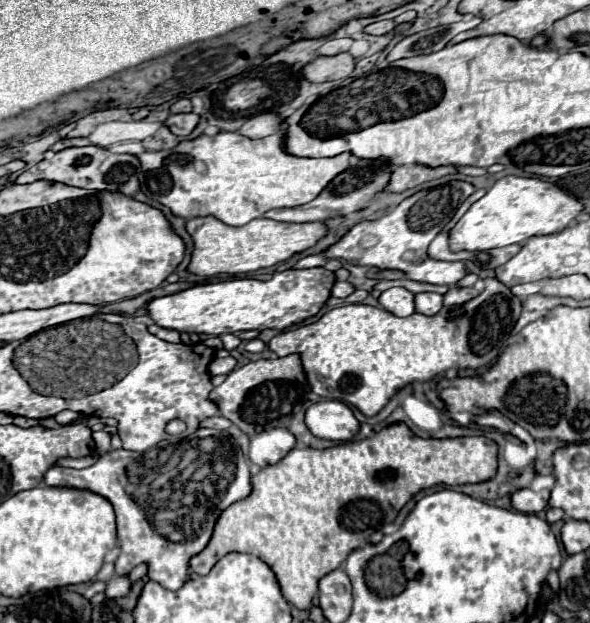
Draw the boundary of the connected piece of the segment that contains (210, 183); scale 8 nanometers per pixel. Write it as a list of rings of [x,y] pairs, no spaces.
[[[221,131],[215,137],[201,135],[195,141],[183,141],[169,151],[139,155],[143,167],[139,181],[141,191],[169,207],[173,215],[185,219],[213,215],[227,225],[245,225],[269,209],[309,203],[339,171],[351,167],[349,157],[349,153],[323,159],[293,157],[283,149],[283,135],[247,139],[239,133]]]

